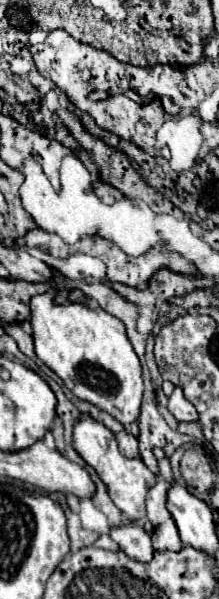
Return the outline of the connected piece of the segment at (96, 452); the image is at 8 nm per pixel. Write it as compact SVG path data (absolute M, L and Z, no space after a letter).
M78 413L74 427L72 427L72 445L78 451L78 455L86 461L86 465L90 465L100 477L100 481L106 485L108 495L114 501L114 505L130 519L132 517L144 519L146 517L146 495L156 483L156 475L148 469L148 465L140 457L126 457L124 453L120 453L114 433L106 429L104 423L96 421L88 413Z

